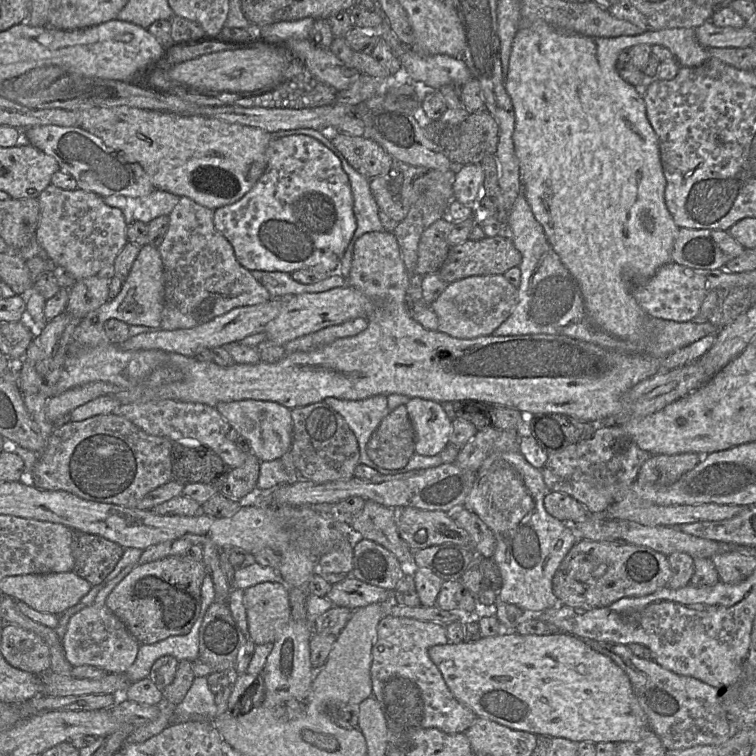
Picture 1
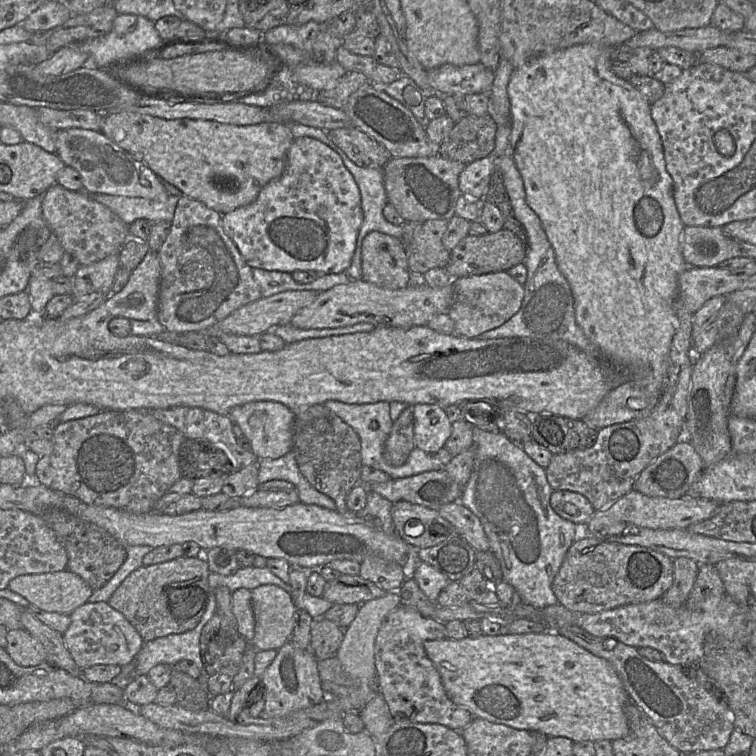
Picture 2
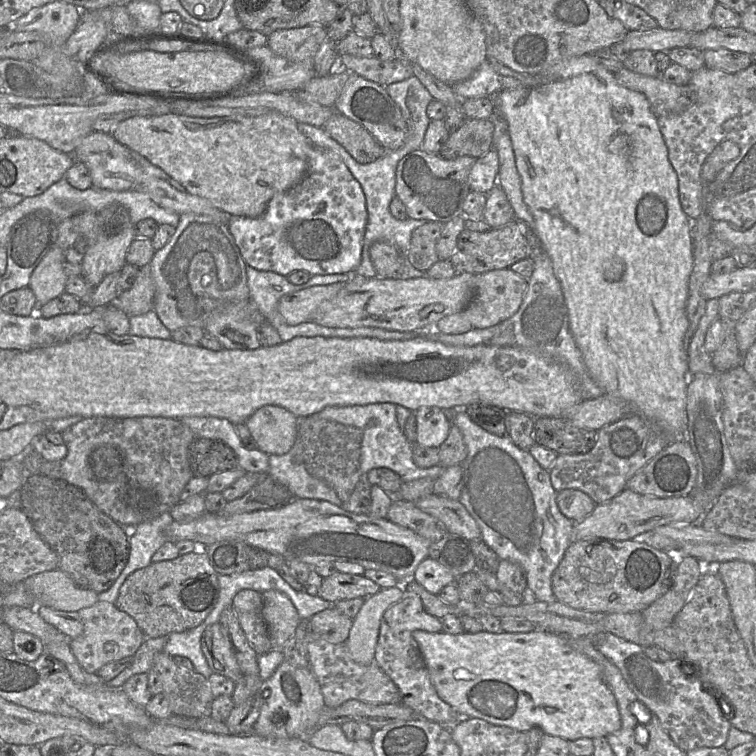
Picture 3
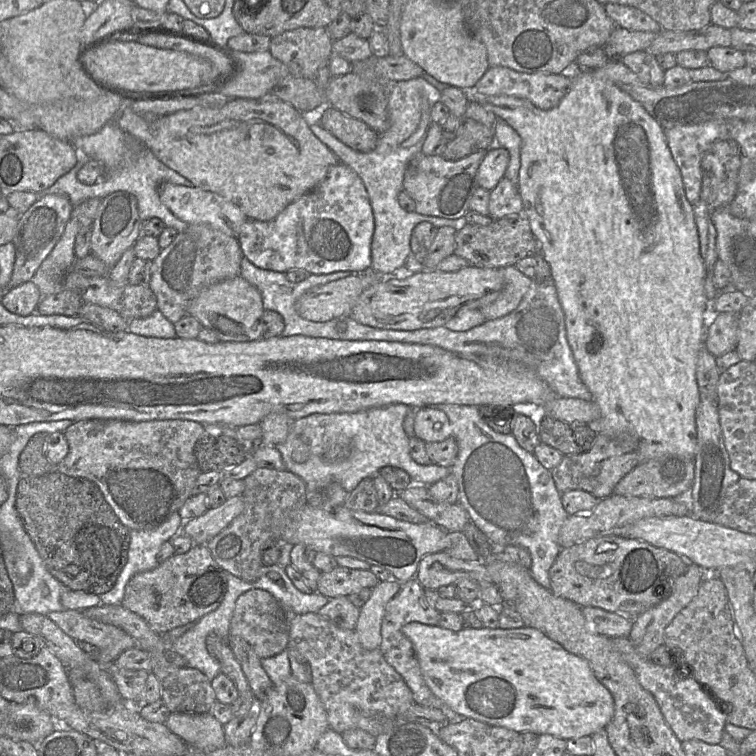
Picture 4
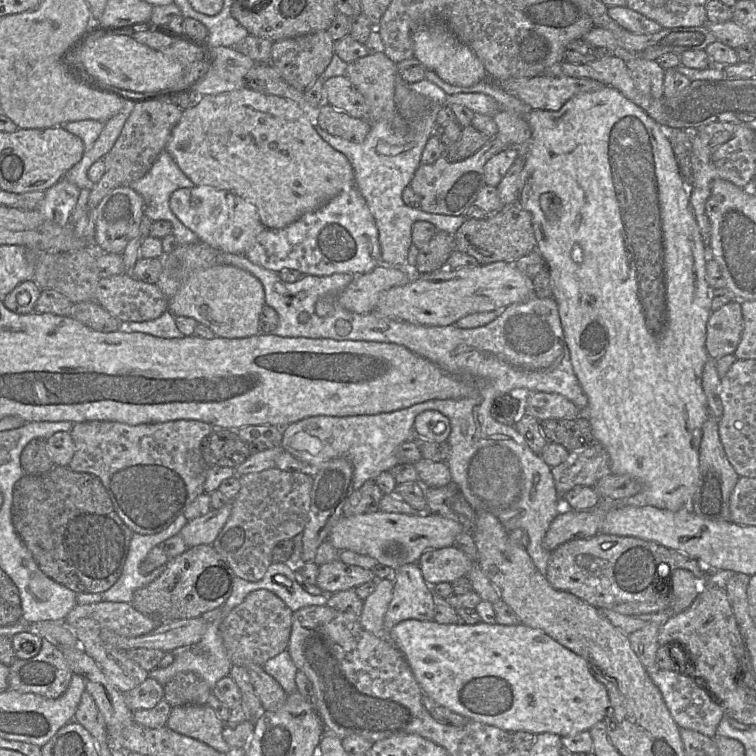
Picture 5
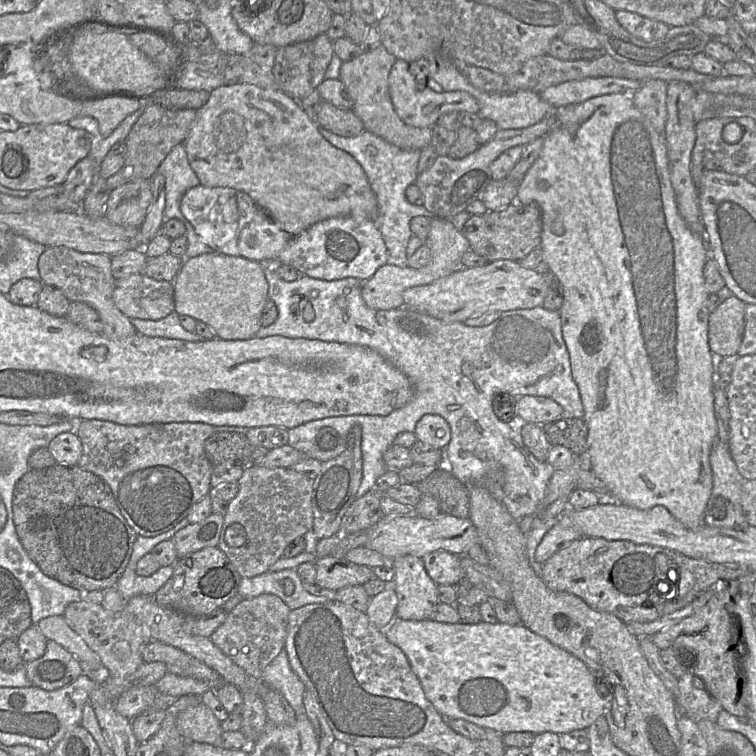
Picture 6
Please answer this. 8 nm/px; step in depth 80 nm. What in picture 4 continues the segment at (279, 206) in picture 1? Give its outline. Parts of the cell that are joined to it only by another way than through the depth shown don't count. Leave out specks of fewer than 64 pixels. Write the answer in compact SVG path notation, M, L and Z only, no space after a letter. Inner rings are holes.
M338 162L329 168L325 178L315 189L290 203L274 219L247 219L240 227L238 241L243 256L261 269L281 273L303 269L314 275L339 271L363 273L371 267L373 232L374 217L364 184L349 166Z

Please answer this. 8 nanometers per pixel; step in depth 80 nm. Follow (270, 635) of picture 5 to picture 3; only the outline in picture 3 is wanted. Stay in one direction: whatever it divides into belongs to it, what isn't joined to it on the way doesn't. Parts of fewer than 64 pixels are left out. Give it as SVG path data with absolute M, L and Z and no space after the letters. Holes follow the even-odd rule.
M250 589L239 591L231 606L244 636L258 655L272 650L262 606L262 594Z

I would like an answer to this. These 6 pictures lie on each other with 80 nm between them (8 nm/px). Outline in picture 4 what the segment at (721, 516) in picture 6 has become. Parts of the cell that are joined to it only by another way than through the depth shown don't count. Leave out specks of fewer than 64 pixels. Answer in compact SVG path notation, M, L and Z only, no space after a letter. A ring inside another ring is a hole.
M700 392L700 401L696 409L695 423L697 431L696 452L694 455L694 480L687 493L690 514L696 519L713 522L725 497L727 489L737 482L740 476L732 470L729 455L724 444L720 426L717 401Z

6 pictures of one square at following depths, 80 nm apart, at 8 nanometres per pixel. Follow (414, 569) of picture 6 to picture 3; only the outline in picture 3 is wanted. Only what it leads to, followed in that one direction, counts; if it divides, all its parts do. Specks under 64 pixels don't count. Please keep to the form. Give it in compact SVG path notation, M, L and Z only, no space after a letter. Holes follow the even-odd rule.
M403 591L401 600L388 608L381 619L374 662L397 686L402 705L427 721L451 727L462 717L438 696L433 687L424 658L413 637L415 630L441 632L442 620L426 612L419 595Z

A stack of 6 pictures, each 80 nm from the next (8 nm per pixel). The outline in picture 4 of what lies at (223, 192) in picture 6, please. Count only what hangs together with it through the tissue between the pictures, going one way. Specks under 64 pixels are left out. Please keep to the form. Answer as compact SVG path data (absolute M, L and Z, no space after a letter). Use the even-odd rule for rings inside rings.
M163 182L158 187L158 194L161 202L177 218L183 220L187 224L208 224L237 239L241 225L248 219L237 204L216 193L205 191L197 187L185 187Z

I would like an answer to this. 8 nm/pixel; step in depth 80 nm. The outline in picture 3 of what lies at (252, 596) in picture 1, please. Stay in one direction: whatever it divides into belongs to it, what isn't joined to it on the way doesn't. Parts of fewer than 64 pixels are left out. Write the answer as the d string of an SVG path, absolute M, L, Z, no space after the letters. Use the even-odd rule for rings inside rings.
M267 590L262 594L262 616L272 649L282 649L302 620L291 600L282 592Z

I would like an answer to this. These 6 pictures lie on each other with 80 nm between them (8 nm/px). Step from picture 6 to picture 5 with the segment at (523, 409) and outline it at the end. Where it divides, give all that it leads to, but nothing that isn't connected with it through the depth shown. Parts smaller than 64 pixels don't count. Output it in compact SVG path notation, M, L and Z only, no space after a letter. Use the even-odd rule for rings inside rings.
M533 392L527 399L525 414L539 421L548 419L575 419L585 415L566 397L557 393Z

